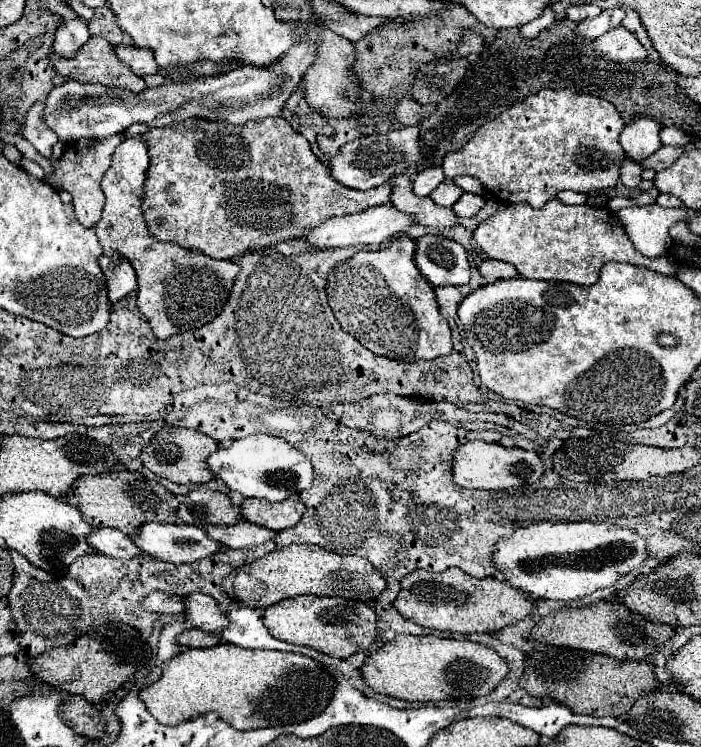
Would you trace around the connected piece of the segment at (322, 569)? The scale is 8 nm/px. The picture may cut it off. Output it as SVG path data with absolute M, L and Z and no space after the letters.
M284 546L266 554L252 564L236 568L224 582L222 590L236 600L240 606L250 608L268 608L284 598L298 594L316 594L316 596L342 596L350 600L374 602L376 596L386 588L384 576L366 560L358 556L340 556L328 552L320 546Z

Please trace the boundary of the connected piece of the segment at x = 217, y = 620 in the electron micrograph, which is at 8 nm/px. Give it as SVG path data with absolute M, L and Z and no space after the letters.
M192 594L184 600L186 604L186 620L192 622L196 628L206 632L220 632L226 628L226 612L218 606L218 602L212 596L206 594Z

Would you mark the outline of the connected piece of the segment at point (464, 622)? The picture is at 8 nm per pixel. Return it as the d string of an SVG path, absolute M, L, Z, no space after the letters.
M458 568L434 574L426 570L414 570L402 582L402 590L394 602L396 610L424 628L448 630L448 632L498 632L504 626L516 624L532 614L534 602L530 594L516 590L508 580L498 578L472 578Z

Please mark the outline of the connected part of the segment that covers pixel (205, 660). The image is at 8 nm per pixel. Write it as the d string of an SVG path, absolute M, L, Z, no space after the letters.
M218 644L212 648L188 648L164 664L162 678L140 692L140 700L148 712L166 726L174 726L196 718L206 712L216 712L222 720L238 730L256 730L268 726L288 726L310 720L320 714L320 700L326 700L326 692L336 692L340 674L334 668L326 668L320 662L290 652L278 650L244 650L234 644Z

